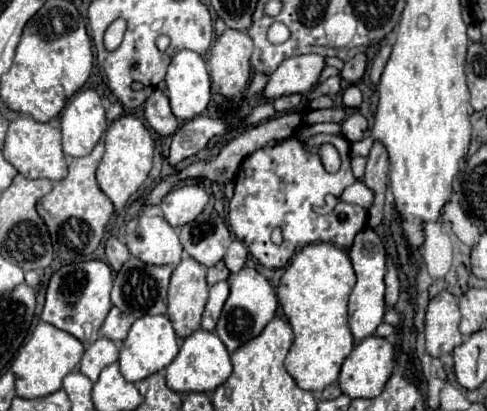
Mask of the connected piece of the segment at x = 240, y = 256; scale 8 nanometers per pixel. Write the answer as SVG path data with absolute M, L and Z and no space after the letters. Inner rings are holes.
M232 240L232 244L228 246L228 252L224 256L224 264L230 272L236 272L240 270L244 264L246 264L246 258L248 258L248 250L246 246L240 242L240 240Z

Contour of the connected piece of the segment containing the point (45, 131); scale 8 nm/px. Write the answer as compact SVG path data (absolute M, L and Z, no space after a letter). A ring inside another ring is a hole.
M18 116L10 122L4 142L4 158L26 178L48 178L56 182L66 174L66 156L60 146L60 130L52 124L36 122L30 116Z

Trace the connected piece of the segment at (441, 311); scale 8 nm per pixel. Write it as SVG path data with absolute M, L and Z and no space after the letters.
M440 292L430 300L426 310L426 350L430 356L440 358L444 354L452 354L452 350L462 344L464 338L458 324L458 300L450 292Z

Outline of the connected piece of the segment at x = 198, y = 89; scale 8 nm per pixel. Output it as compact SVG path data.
M180 50L166 74L168 98L176 118L192 120L202 114L210 102L210 74L200 54Z

